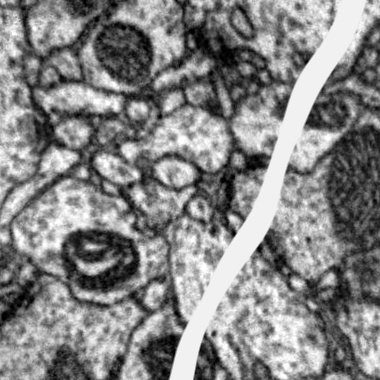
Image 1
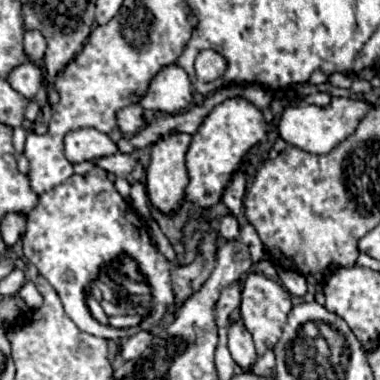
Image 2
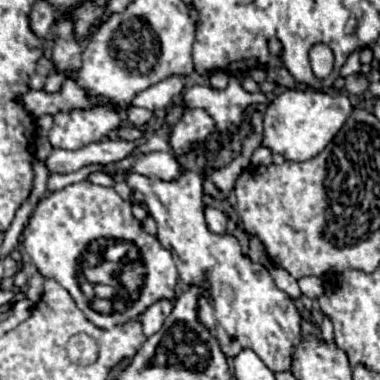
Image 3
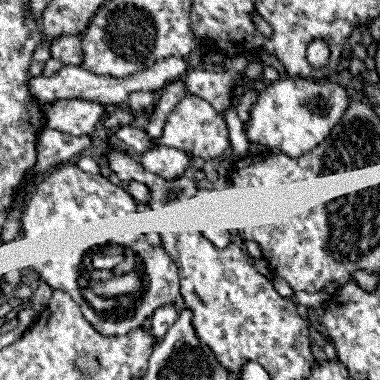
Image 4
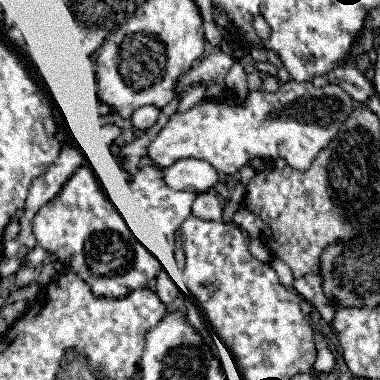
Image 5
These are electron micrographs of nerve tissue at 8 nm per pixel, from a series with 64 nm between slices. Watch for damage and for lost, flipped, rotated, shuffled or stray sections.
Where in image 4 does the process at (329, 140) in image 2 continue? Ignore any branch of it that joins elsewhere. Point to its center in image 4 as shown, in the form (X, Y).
(294, 115)

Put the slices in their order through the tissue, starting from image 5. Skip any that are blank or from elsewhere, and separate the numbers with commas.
5, 1, 4, 3, 2

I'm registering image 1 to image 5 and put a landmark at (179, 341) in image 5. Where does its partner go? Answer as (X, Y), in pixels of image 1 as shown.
(163, 340)

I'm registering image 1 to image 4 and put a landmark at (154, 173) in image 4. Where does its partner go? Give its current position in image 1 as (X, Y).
(154, 180)

